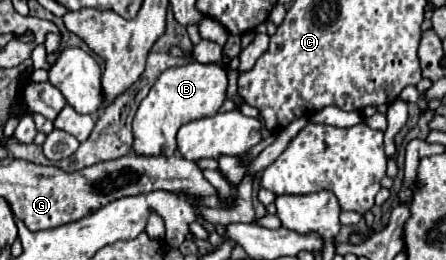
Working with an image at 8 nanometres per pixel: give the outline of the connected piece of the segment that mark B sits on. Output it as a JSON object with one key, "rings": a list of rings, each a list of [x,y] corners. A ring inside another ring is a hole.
{"rings":[[[190,62],[188,66],[168,68],[166,72],[160,74],[150,94],[140,102],[136,110],[132,122],[134,132],[132,150],[138,156],[174,156],[178,128],[192,120],[214,116],[220,110],[222,102],[226,100],[226,88],[228,76],[226,70],[218,64]]]}

